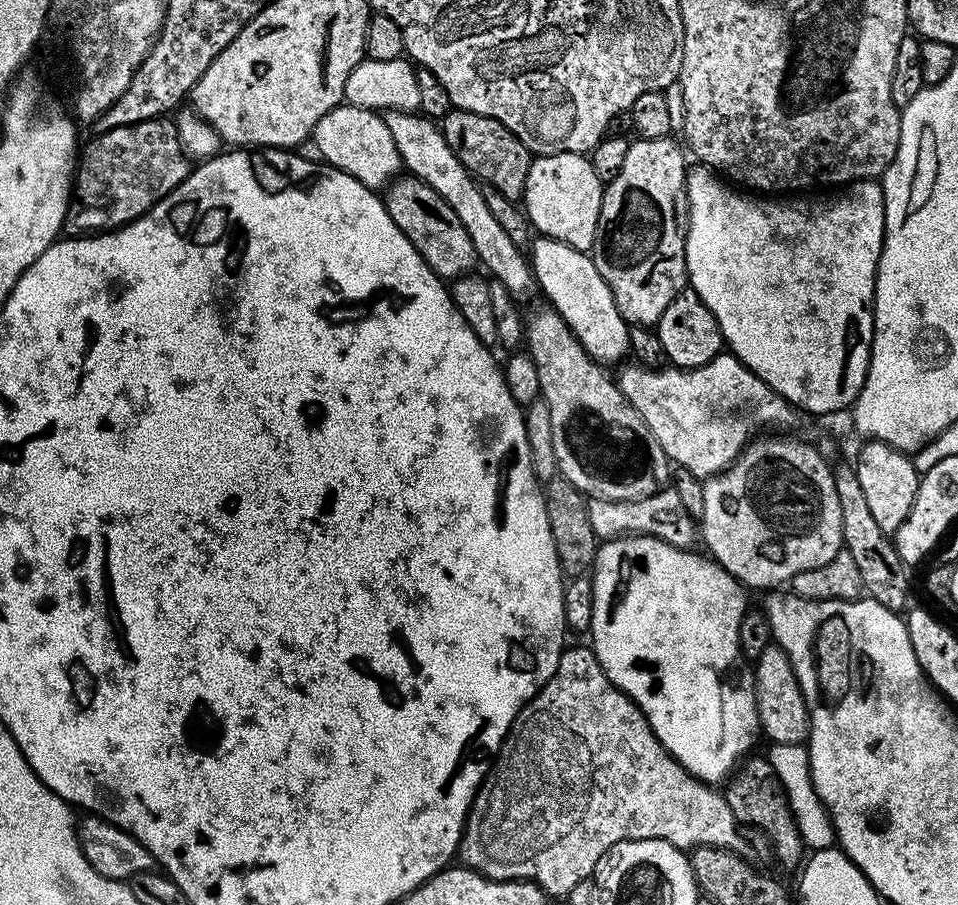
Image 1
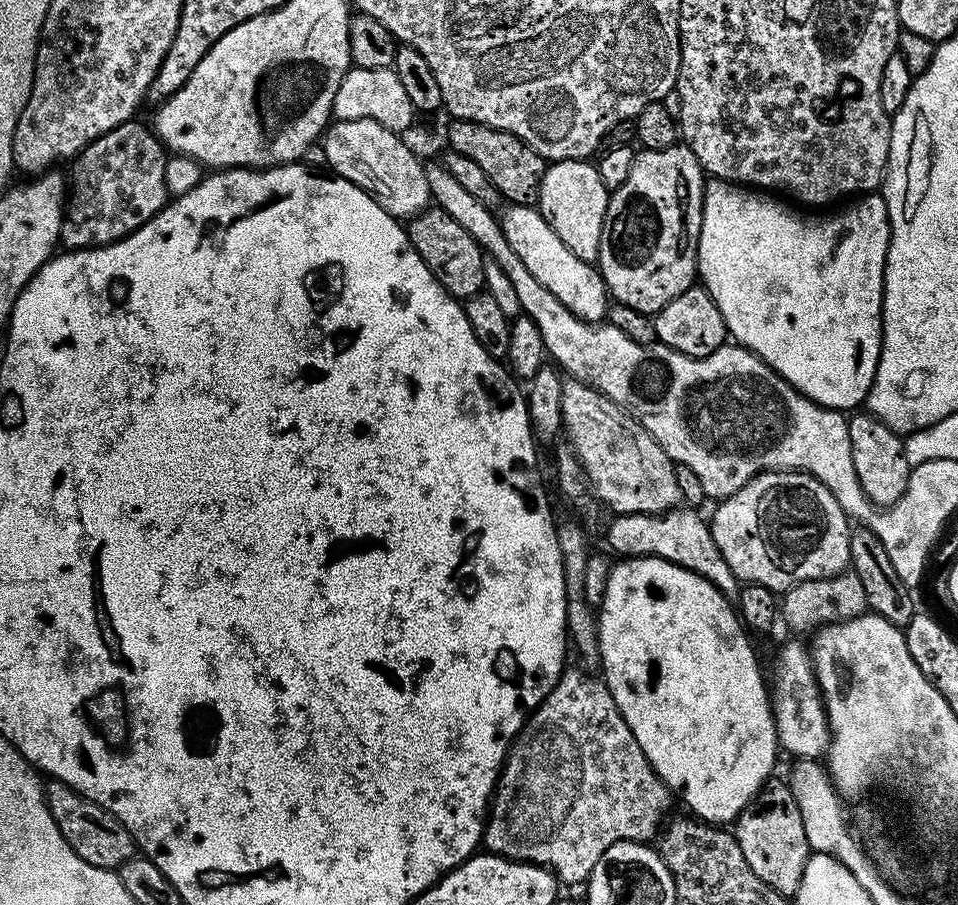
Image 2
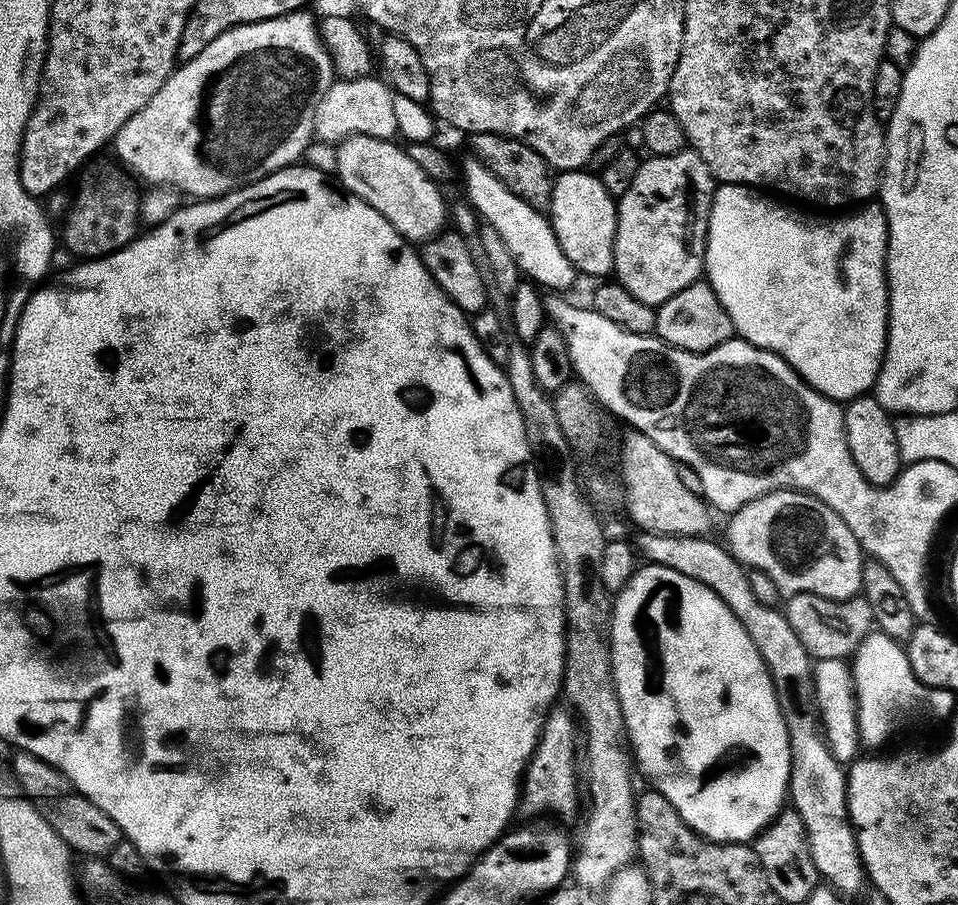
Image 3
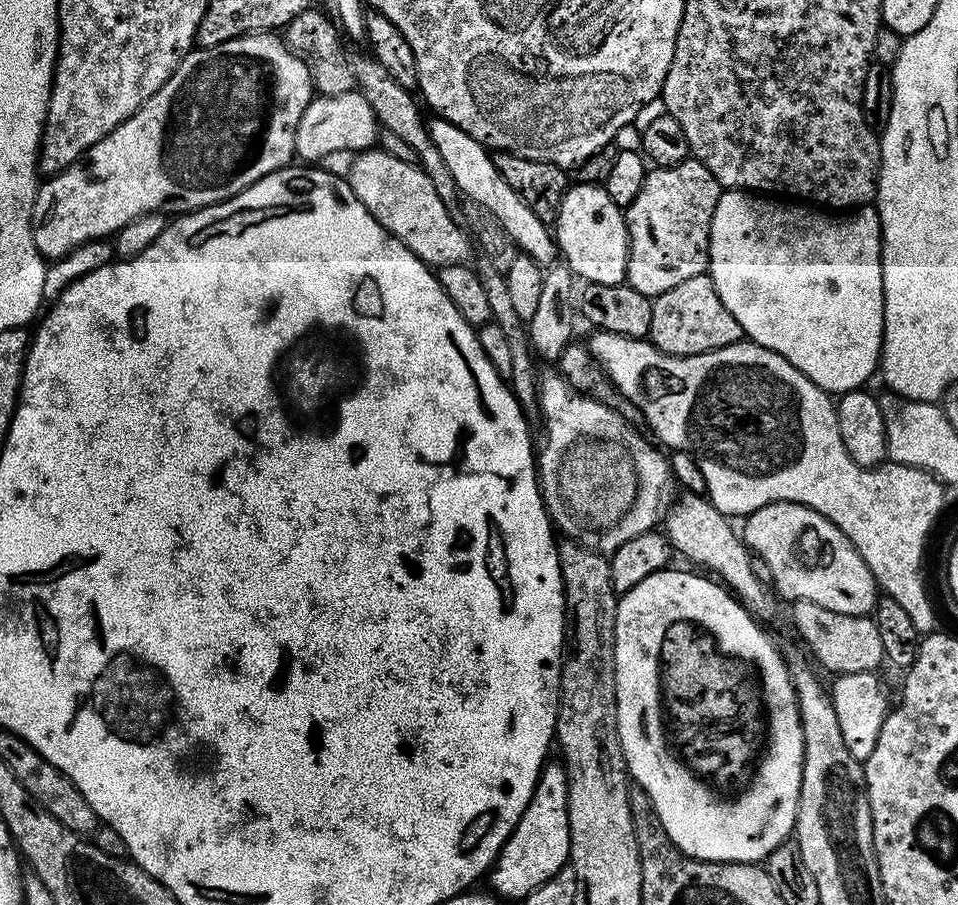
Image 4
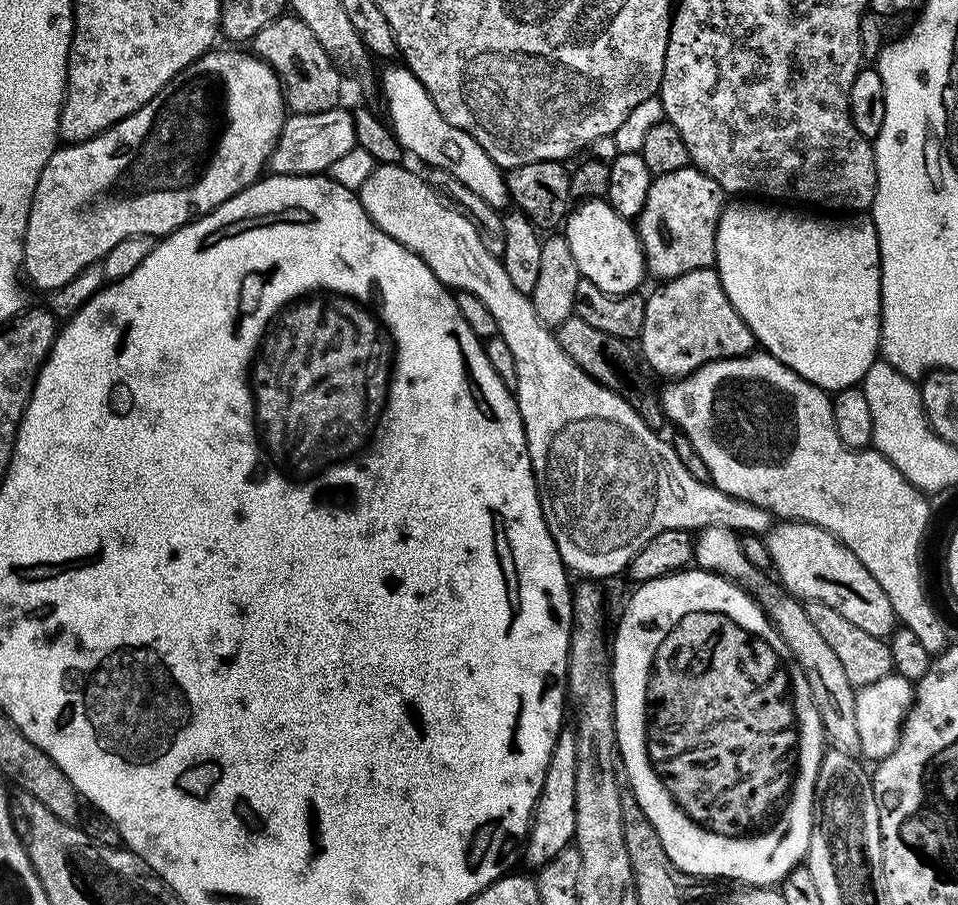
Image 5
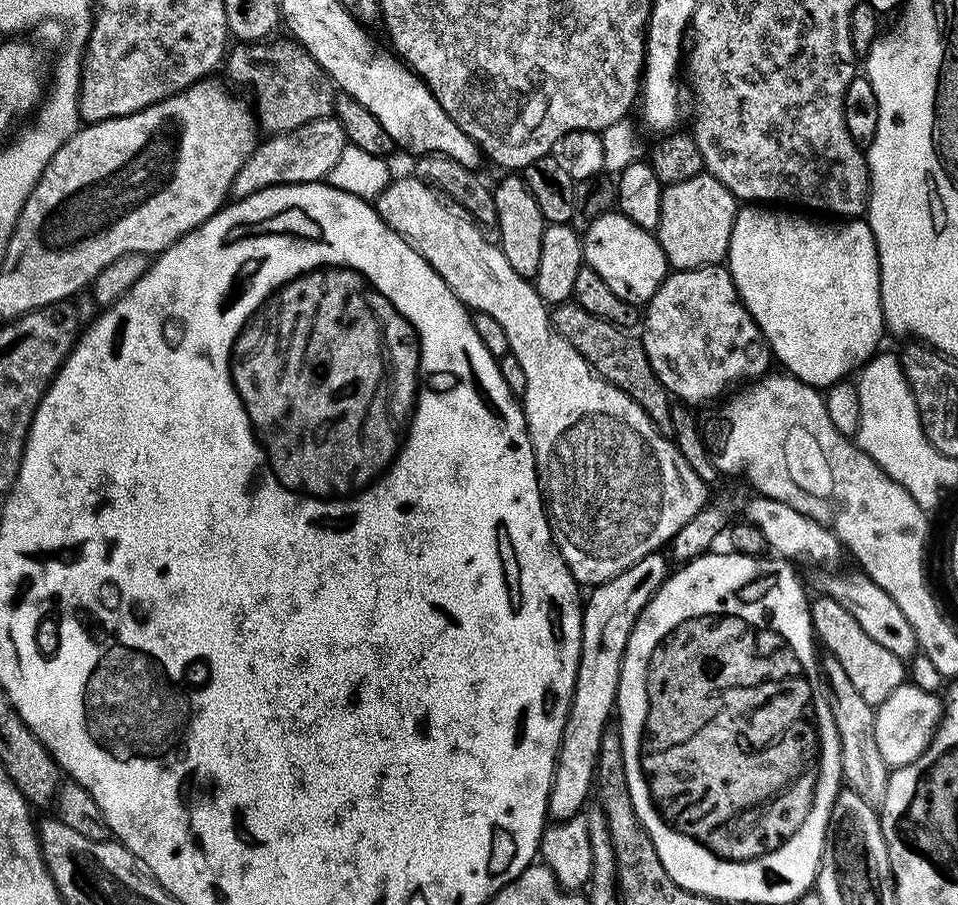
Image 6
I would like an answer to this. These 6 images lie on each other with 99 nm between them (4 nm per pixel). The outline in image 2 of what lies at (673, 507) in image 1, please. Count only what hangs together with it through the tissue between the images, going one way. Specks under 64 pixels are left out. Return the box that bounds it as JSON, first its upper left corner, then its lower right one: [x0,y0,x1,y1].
[608,506,738,598]

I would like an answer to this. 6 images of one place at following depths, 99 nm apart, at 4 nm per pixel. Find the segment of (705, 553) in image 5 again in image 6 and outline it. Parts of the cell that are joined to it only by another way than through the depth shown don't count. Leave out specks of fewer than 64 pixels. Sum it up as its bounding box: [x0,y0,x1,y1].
[822,656,890,802]

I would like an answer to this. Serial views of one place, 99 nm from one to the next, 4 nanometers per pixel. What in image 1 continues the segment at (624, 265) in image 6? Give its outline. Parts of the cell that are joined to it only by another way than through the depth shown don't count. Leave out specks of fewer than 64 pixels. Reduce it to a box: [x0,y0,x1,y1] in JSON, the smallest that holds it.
[522,152,605,253]

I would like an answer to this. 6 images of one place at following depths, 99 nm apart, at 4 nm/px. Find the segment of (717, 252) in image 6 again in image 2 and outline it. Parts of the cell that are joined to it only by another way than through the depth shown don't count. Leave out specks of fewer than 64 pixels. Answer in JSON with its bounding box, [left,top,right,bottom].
[598,142,705,314]

